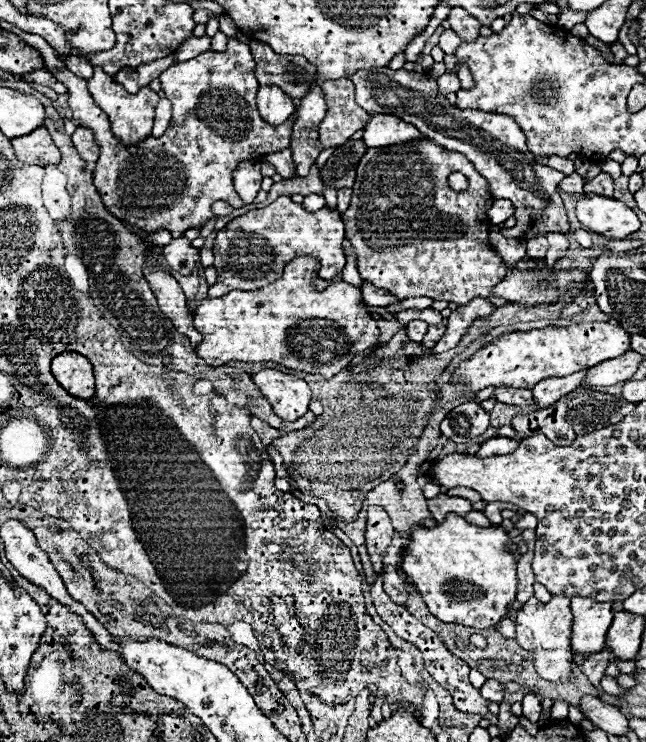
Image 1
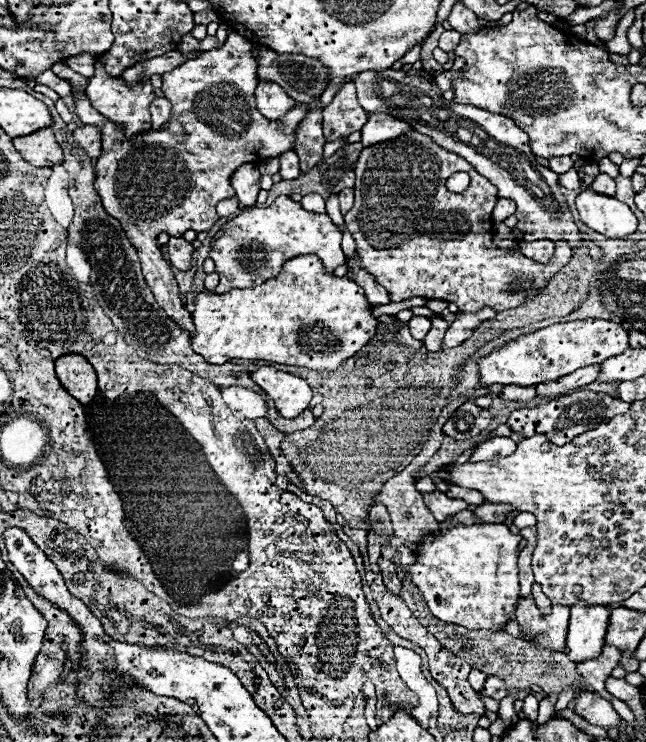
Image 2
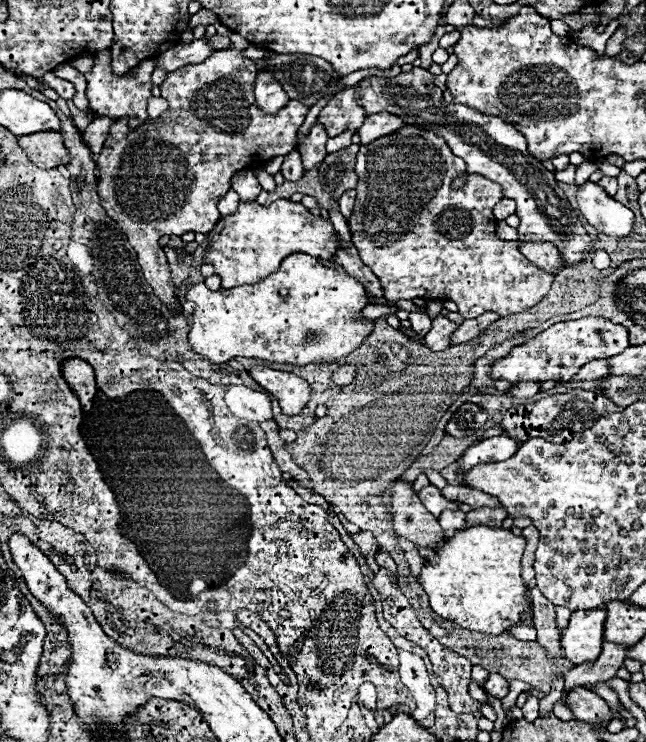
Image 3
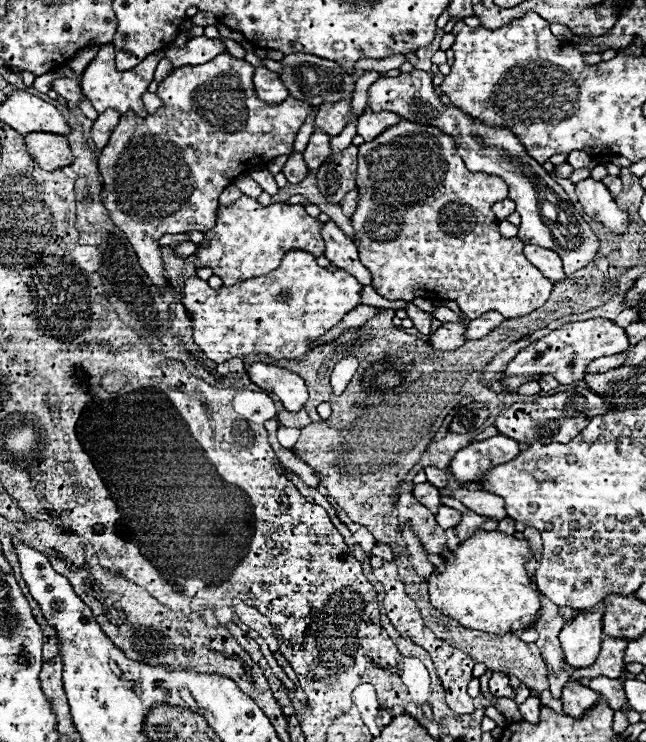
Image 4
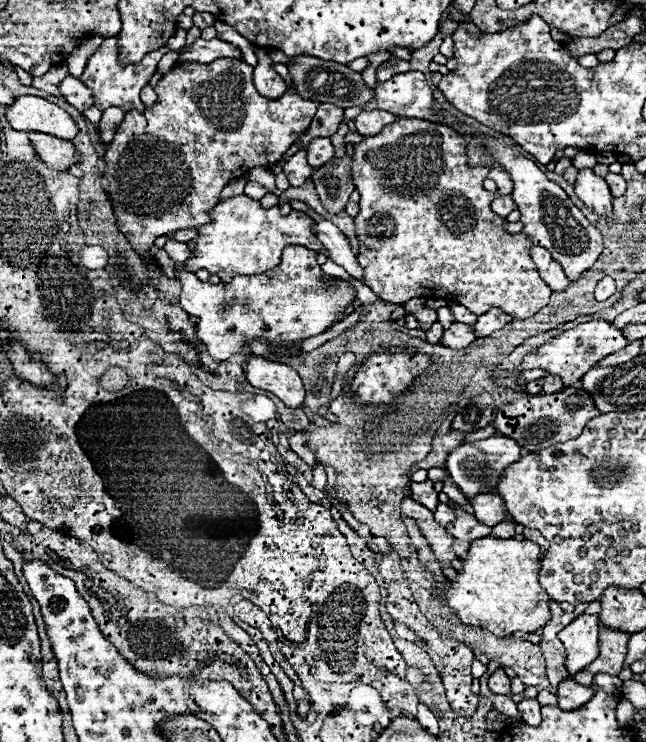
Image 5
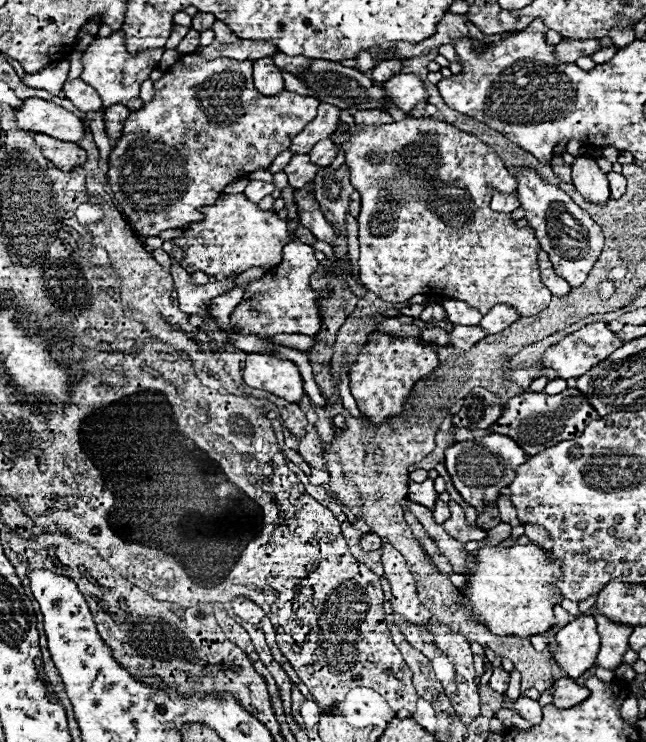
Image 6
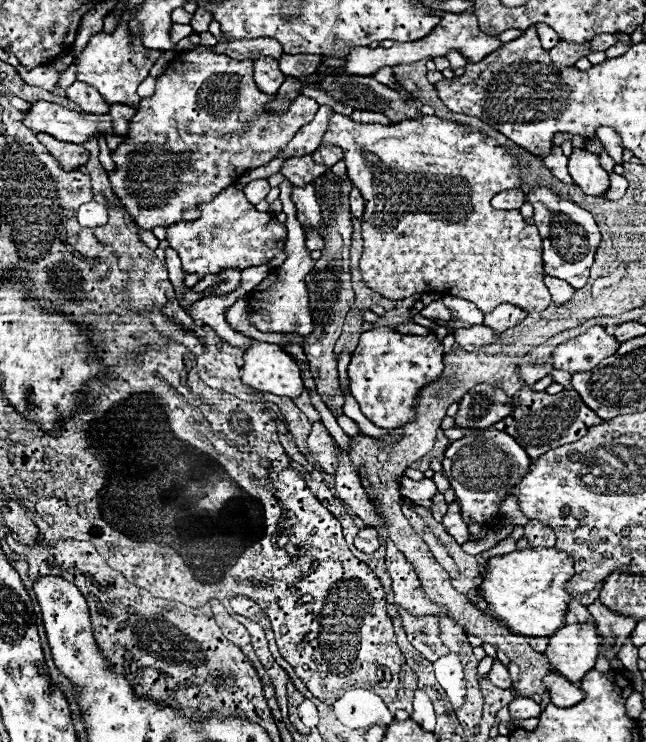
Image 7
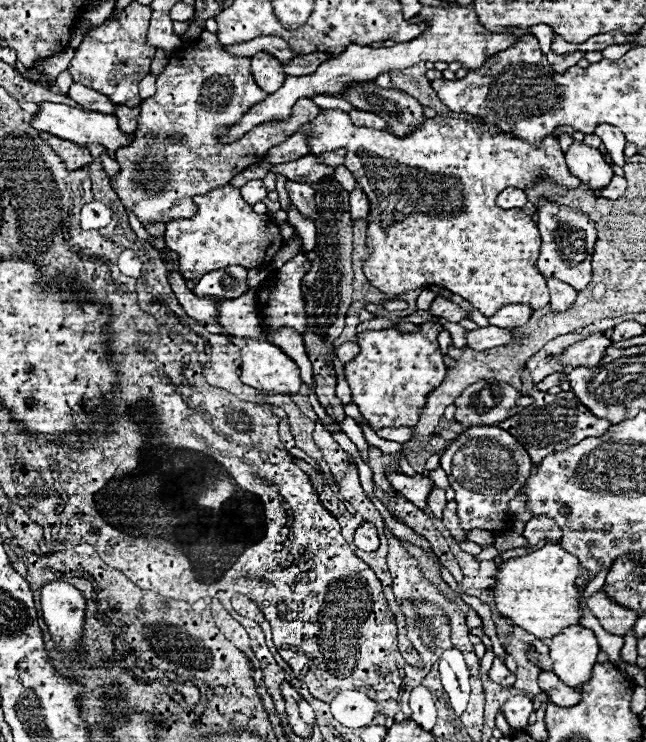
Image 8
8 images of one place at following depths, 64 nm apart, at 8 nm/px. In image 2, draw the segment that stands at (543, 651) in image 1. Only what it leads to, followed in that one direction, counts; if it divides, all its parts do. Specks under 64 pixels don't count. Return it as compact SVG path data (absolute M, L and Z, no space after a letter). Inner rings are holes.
M524 598L518 602L516 620L520 624L522 640L536 644L552 654L566 652L566 632L568 632L570 608L562 604L552 604L550 614L542 616L536 608L534 598Z

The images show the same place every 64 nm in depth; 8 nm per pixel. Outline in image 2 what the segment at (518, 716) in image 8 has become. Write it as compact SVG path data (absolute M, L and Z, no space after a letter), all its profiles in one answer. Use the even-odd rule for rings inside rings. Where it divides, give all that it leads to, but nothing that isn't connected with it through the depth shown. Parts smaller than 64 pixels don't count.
M528 694L524 698L524 716L526 720L535 721L538 716L539 700L534 694Z

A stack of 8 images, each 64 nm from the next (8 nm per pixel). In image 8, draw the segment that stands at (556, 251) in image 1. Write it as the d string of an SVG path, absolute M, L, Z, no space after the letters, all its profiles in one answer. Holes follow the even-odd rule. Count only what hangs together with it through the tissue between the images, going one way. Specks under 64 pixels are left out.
M322 110L312 122L308 122L308 126L302 126L300 130L308 130L308 128L312 130L312 142L310 142L312 152L310 154L322 154L322 152L328 152L328 150L338 150L338 148L346 148L348 150L348 154L344 158L344 166L354 174L358 186L364 190L364 194L370 200L370 214L368 214L368 228L366 228L366 234L368 234L368 244L366 246L370 250L370 256L368 256L368 260L364 260L364 274L366 274L368 282L374 288L378 288L380 292L390 294L390 296L400 296L400 294L410 292L410 290L418 290L418 288L424 290L424 288L440 286L440 288L446 288L452 294L458 294L464 300L468 300L484 316L492 316L500 306L516 304L516 302L520 302L520 304L532 304L534 302L534 310L548 306L550 296L548 296L548 288L546 288L546 278L538 272L538 266L536 266L538 256L540 256L540 234L538 234L536 224L521 209L504 210L498 208L494 204L494 200L504 188L508 188L508 186L526 188L526 184L534 182L538 176L548 176L550 180L554 180L556 184L560 184L564 188L578 188L580 186L580 180L574 178L568 172L568 168L564 164L564 152L560 150L560 144L558 144L558 140L554 136L548 136L540 146L532 146L528 142L516 140L514 136L502 132L498 126L494 126L490 122L476 124L476 122L464 122L464 120L456 120L456 118L434 116L434 118L426 118L422 126L418 126L412 132L408 132L406 136L398 138L396 134L392 134L386 128L376 130L376 128L366 128L366 126L354 126L352 120L348 118L348 114L342 112L342 110Z

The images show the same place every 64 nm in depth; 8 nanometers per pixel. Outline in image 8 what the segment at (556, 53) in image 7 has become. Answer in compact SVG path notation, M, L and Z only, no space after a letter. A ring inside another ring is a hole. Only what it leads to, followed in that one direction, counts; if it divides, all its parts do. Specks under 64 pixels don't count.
M548 52L546 54L548 56L548 62L550 62L550 66L556 70L556 72L564 72L566 68L570 68L570 66L576 66L576 62L584 56L584 54L580 54L580 52L576 52L576 54L554 54L554 52Z

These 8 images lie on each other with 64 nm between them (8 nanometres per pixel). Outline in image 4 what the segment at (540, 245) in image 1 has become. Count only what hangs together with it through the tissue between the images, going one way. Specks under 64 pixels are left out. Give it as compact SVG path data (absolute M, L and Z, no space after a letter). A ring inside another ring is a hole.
M526 244L524 246L524 256L546 276L550 278L554 284L564 280L564 272L562 272L562 262L560 256L548 248L536 246L536 244Z

